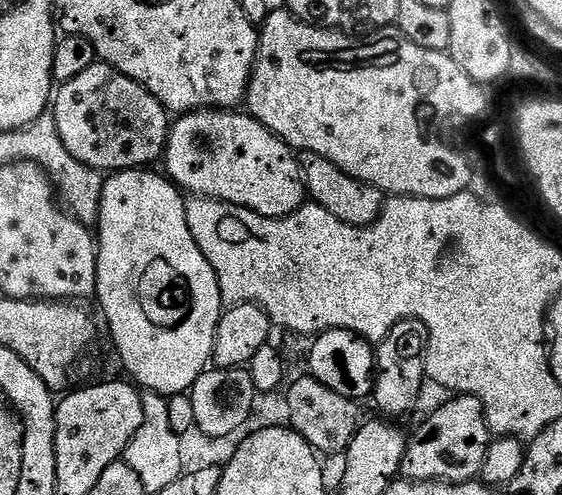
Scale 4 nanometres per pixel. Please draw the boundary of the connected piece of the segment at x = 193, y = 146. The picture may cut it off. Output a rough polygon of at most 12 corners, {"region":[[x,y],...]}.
{"region":[[245,111],[169,126],[186,194],[286,217],[307,201],[294,150]]}

